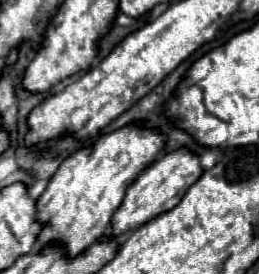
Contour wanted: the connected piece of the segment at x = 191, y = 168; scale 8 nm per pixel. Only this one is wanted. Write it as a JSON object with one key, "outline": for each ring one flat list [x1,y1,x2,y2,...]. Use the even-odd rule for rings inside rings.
{"outline":[[187,148,167,152,163,158,159,158,149,168,145,168,141,172,141,176,129,186,129,190,123,198,123,204,113,214,111,234,121,236,121,234,149,222,151,218,171,210,173,206,177,206,177,202,185,196,185,190,189,190,189,186,193,186,193,182,197,182,197,178,201,178,203,172,205,170,201,168,201,160,195,152,191,152]]}

